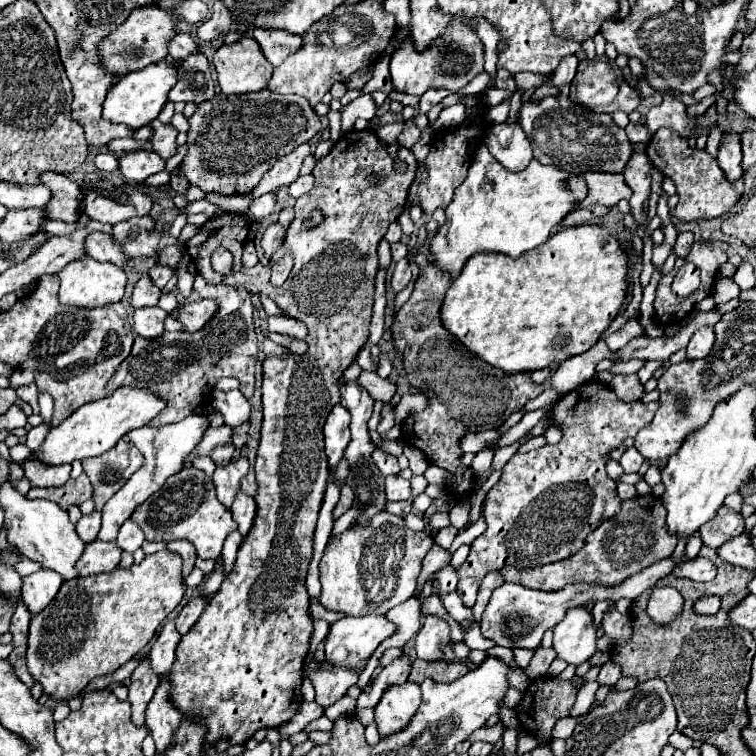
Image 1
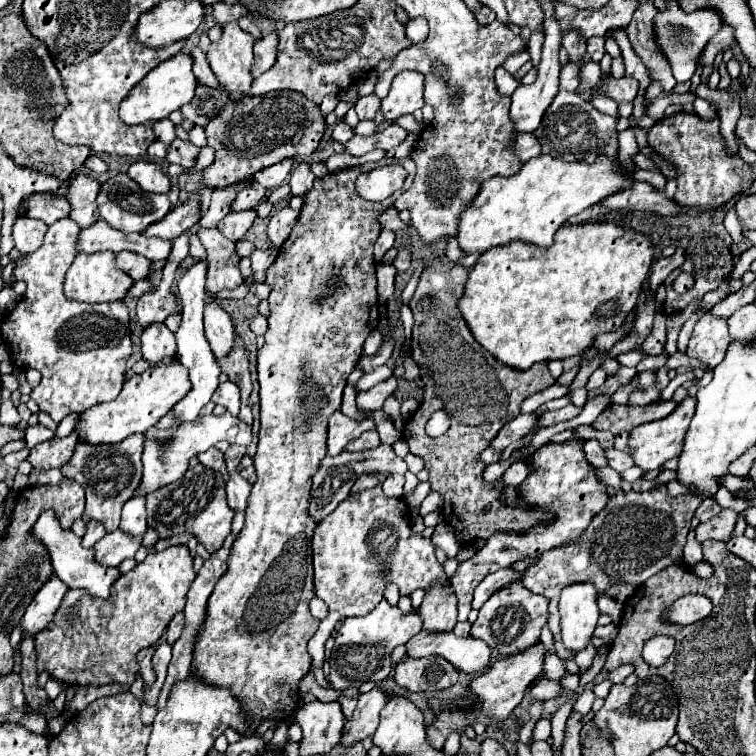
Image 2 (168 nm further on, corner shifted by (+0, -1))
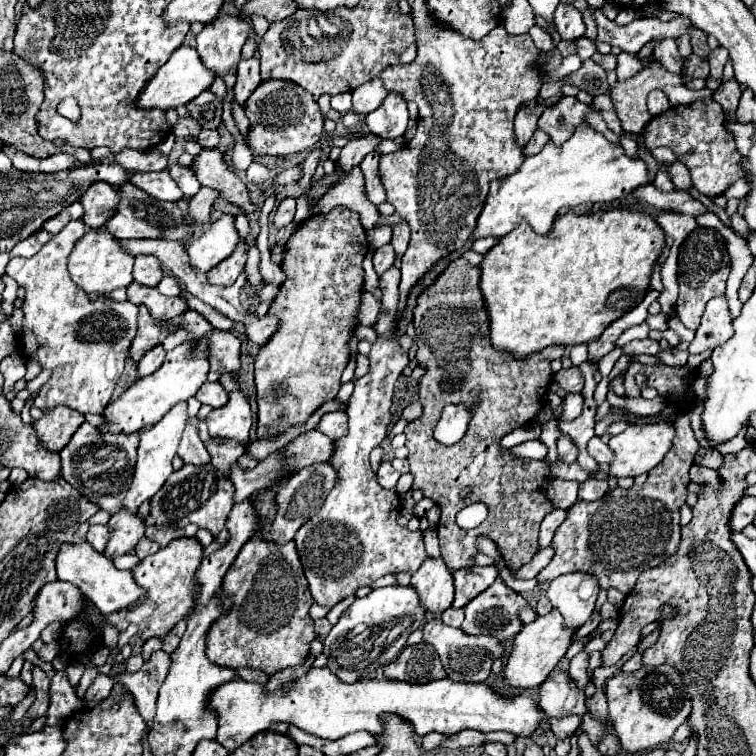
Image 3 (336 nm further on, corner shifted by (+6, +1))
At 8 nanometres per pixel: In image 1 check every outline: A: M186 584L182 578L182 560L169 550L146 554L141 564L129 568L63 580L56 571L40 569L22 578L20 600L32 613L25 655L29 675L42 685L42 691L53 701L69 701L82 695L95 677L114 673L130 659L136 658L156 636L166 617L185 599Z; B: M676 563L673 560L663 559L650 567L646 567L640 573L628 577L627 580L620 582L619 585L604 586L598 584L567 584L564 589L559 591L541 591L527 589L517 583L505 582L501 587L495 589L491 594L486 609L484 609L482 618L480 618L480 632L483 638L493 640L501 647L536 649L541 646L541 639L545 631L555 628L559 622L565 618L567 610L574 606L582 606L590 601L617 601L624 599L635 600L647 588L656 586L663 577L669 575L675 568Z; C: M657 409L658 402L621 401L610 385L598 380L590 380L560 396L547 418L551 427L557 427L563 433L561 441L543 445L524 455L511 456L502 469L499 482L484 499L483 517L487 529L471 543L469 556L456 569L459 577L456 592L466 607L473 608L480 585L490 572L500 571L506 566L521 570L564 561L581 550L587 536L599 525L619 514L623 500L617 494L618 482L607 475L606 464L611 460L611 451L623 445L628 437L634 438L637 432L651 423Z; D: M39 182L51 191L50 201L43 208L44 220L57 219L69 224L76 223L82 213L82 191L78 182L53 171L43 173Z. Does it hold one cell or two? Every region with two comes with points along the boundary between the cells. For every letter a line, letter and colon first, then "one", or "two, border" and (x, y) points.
A: two, border (64, 580), (49, 603), (41, 611), (33, 615)
B: one
C: one
D: one

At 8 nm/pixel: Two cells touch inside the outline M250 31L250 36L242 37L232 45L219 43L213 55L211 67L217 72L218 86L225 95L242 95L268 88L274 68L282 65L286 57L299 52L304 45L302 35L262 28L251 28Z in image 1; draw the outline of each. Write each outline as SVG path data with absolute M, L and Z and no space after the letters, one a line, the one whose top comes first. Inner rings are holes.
M251 28L250 31L252 38L259 43L260 49L273 68L282 65L286 57L299 52L304 45L302 35L262 28Z
M251 35L242 37L232 45L219 43L214 54L211 67L217 72L218 86L225 95L242 95L268 88L274 68Z

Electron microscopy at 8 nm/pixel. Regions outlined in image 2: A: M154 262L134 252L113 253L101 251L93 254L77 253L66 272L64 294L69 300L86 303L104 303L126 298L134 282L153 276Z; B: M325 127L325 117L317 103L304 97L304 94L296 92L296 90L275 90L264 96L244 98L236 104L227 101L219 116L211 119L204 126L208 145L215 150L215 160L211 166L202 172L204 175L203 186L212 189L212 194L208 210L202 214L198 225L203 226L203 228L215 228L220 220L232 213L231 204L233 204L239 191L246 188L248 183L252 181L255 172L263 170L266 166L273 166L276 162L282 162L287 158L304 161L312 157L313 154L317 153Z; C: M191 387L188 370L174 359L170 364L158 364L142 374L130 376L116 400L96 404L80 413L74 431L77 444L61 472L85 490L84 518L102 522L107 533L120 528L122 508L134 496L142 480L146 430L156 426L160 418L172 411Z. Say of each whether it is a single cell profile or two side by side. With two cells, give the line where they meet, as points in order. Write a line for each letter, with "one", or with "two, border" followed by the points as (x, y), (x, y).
A: two, border (116, 253), (116, 265), (128, 273), (134, 281)
B: two, border (248, 182), (245, 180), (212, 189)
C: two, border (144, 433), (135, 432), (121, 441), (110, 444), (89, 444), (84, 440), (77, 440)

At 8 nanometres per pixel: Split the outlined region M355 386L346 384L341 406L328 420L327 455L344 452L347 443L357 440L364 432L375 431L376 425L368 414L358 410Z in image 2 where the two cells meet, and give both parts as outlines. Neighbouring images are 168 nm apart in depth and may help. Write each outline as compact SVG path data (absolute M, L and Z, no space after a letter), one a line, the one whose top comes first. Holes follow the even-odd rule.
M346 384L343 397L341 400L341 406L339 406L339 411L354 420L363 420L365 418L370 418L368 414L361 412L358 410L356 404L356 396L358 391L356 390L355 386L350 384Z
M337 409L328 420L327 455L335 456L344 452L347 443L357 440L364 432L375 431L375 429L376 425L372 418L354 420Z

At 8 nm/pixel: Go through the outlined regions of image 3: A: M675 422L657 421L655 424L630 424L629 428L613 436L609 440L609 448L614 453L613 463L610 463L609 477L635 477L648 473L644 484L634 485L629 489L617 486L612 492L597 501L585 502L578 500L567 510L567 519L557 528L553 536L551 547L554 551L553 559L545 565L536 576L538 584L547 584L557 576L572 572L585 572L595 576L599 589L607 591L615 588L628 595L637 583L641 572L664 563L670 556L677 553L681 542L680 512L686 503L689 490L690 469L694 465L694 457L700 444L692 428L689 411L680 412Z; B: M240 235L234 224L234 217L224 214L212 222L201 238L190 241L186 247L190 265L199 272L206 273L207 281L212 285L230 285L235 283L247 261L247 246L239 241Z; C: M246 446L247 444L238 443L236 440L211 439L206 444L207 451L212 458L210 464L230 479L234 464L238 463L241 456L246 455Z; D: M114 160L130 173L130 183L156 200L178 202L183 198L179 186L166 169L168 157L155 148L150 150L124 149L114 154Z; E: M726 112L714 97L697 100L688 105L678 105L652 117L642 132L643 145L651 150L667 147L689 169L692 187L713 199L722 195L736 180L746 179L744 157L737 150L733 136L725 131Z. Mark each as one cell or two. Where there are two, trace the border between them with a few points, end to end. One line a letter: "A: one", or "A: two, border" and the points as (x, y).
A: two, border (673, 423), (675, 435), (672, 438), (672, 444), (660, 462), (647, 472)
B: two, border (238, 240), (232, 252), (206, 273)
C: one
D: two, border (165, 169), (134, 170), (130, 173)
E: one

